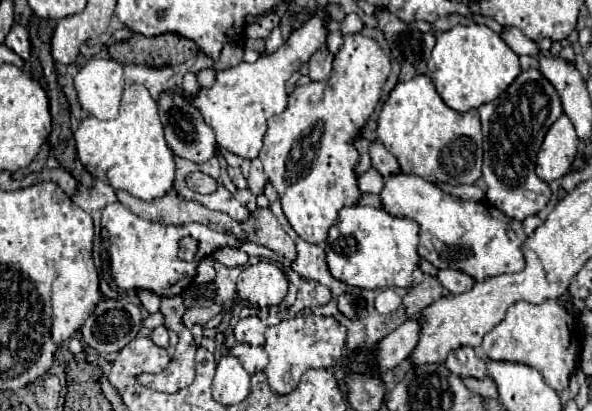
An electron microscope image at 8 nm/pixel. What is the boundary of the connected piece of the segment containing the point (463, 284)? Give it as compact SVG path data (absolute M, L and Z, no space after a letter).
M443 268L443 270L439 270L437 278L439 278L439 282L441 282L451 294L467 292L467 290L475 284L475 280L473 280L469 274L461 272L461 270L453 270L453 268Z

